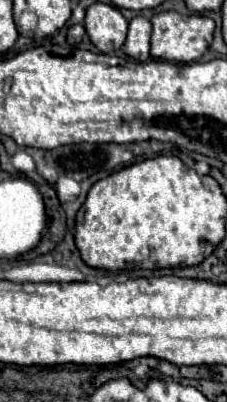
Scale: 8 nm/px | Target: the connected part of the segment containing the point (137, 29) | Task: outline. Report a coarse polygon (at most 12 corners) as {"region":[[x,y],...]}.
{"region":[[134,17],[124,53],[136,61],[150,59],[150,21]]}

